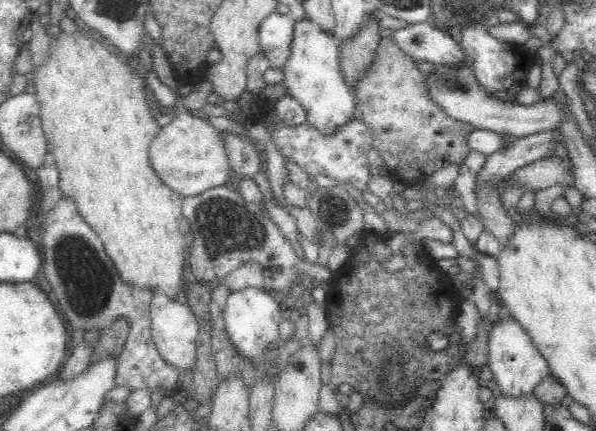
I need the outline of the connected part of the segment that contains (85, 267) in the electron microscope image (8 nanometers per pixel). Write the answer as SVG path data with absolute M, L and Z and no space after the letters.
M61 196L58 205L45 213L42 233L38 239L44 253L44 269L56 293L56 310L60 309L74 329L89 331L97 327L99 335L116 318L126 318L130 331L120 356L114 386L130 386L130 393L138 388L154 391L157 387L170 392L176 388L180 373L158 352L151 332L150 308L153 293L127 285L110 257L103 242L78 212L74 198Z

